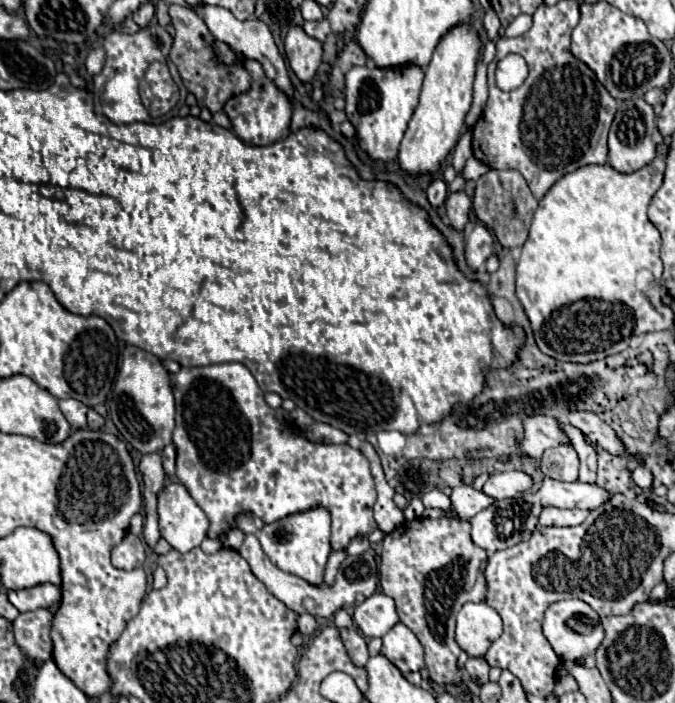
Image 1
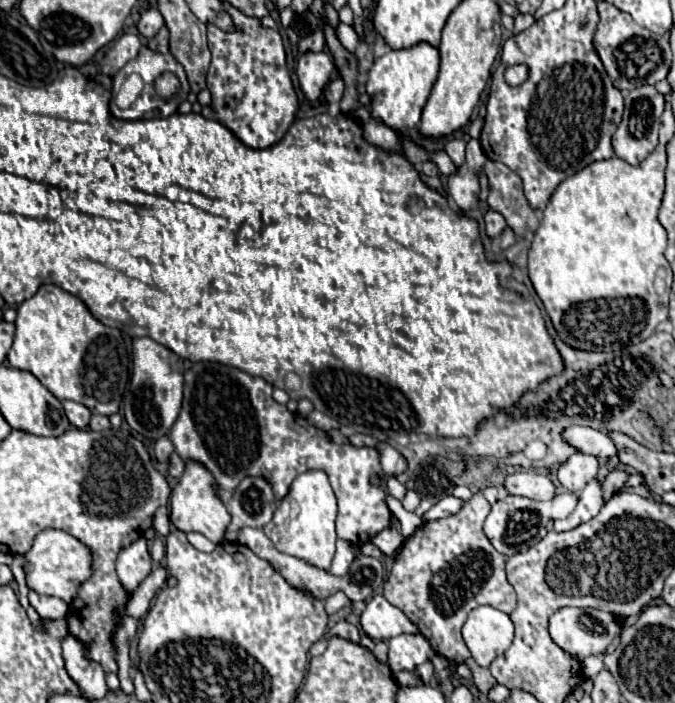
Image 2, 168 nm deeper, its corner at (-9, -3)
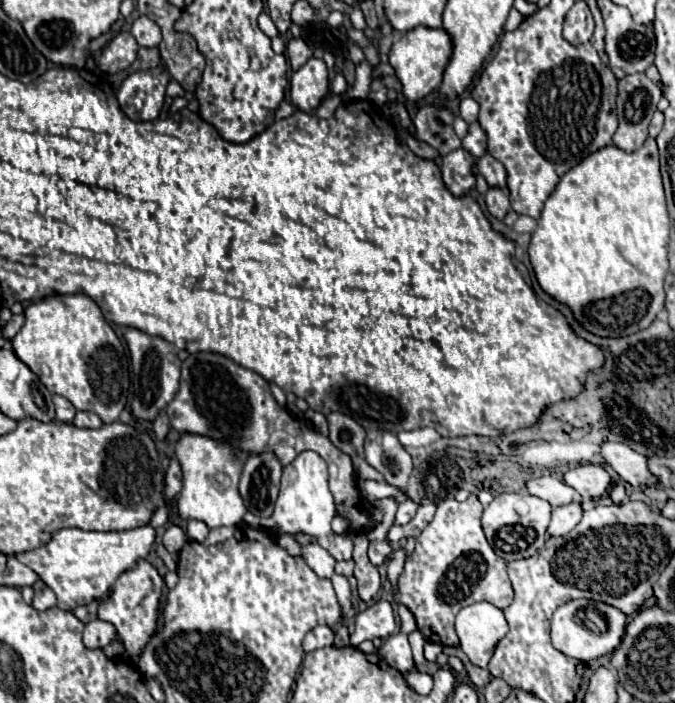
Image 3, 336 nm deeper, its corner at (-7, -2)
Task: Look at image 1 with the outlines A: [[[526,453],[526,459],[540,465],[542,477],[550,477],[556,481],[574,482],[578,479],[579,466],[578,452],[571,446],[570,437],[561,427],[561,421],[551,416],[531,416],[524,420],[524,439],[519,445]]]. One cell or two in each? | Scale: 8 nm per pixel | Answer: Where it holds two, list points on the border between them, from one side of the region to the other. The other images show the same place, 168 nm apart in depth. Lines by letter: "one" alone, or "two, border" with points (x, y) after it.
A: two, border (570, 445), (558, 444), (552, 446), (537, 462)

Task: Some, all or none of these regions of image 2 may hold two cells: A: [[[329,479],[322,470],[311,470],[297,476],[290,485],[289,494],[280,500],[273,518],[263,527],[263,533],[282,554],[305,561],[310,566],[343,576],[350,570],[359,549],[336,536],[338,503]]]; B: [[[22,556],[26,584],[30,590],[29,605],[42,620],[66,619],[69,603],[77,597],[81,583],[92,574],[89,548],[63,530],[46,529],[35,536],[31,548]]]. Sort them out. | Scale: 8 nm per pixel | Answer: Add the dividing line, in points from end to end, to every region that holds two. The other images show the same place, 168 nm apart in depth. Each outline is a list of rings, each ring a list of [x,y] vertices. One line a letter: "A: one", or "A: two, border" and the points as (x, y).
A: two, border (337, 538), (335, 541), (335, 551), (329, 566), (330, 570)
B: two, border (30, 590), (33, 589), (38, 593), (60, 597), (67, 605)

